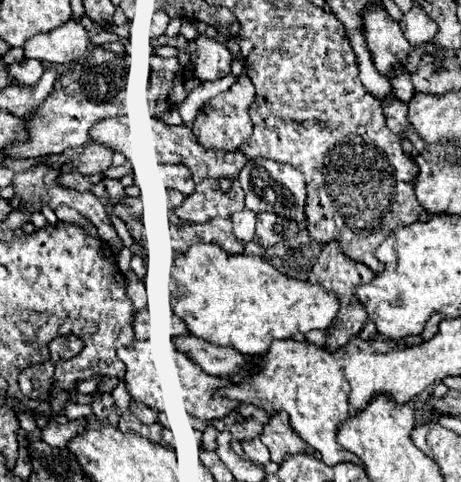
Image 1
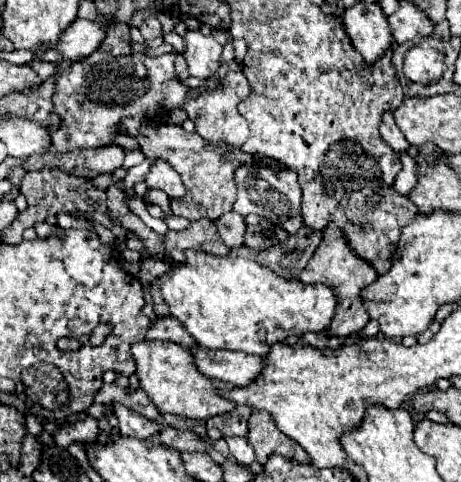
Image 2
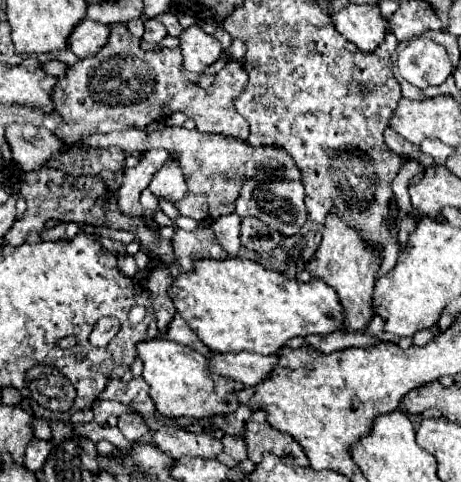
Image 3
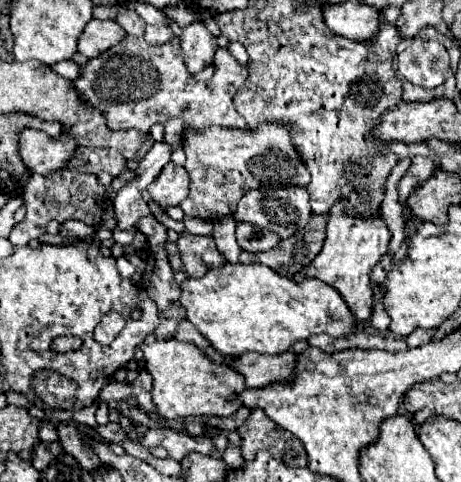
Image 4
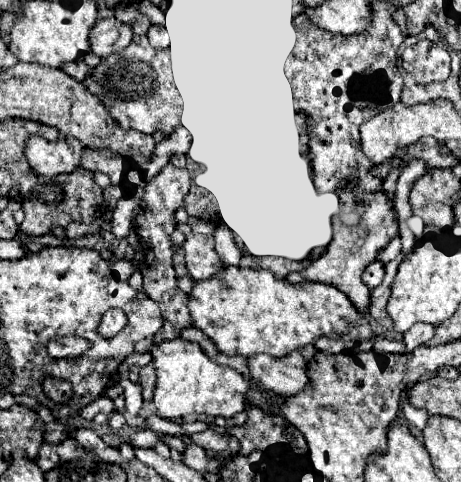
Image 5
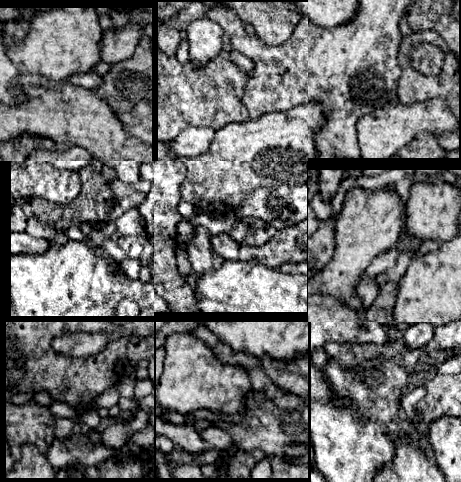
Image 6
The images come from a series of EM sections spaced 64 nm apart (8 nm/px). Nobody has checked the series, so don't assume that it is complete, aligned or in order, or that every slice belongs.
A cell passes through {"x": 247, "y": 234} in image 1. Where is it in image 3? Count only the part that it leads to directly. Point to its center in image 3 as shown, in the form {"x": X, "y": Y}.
{"x": 227, "y": 229}

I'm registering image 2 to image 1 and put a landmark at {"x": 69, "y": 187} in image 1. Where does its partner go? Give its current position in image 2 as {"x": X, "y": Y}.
{"x": 80, "y": 186}

